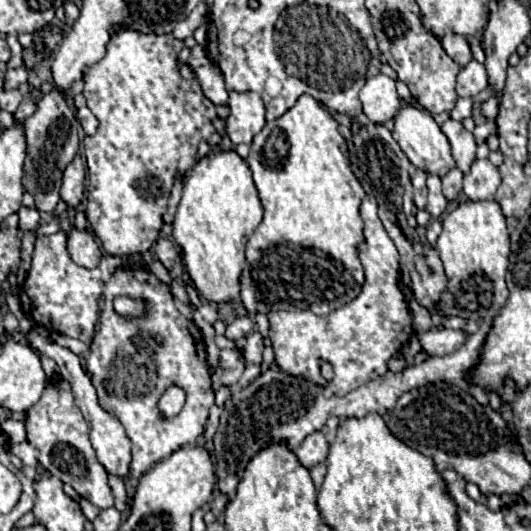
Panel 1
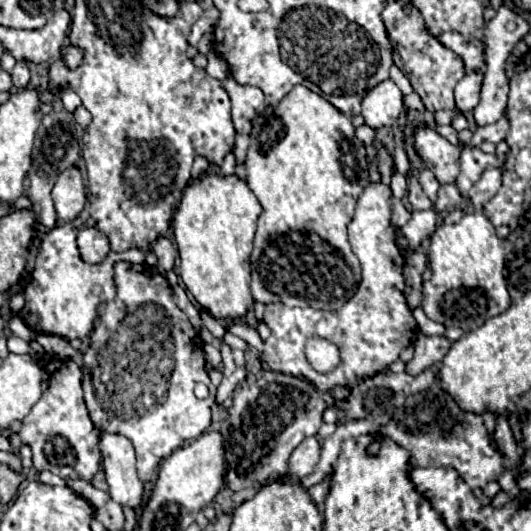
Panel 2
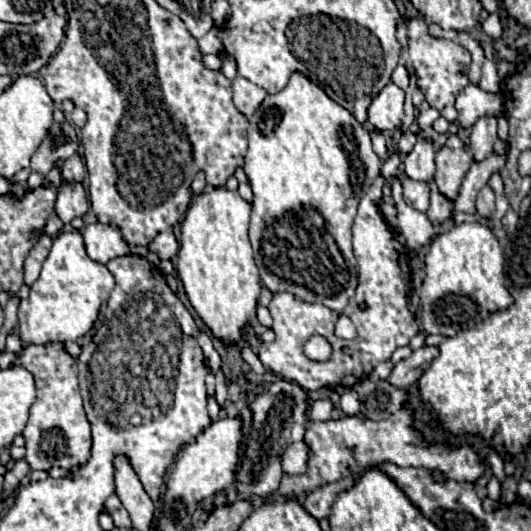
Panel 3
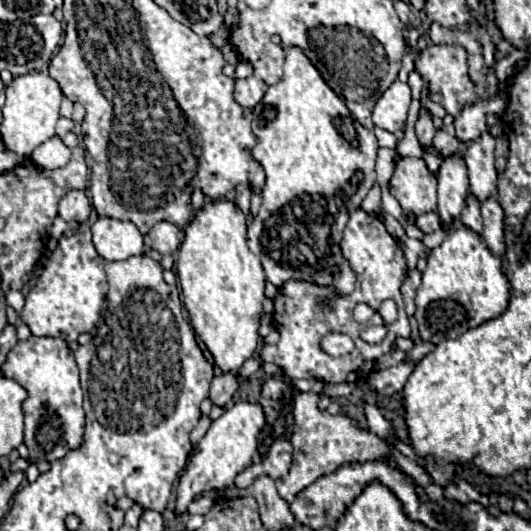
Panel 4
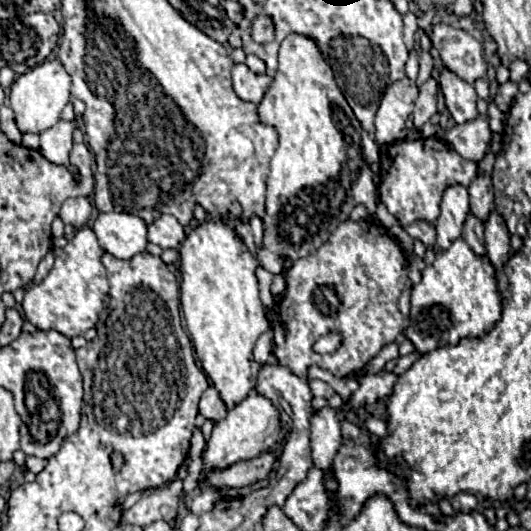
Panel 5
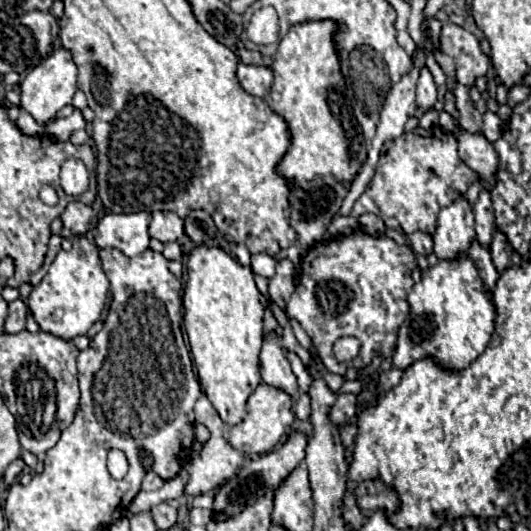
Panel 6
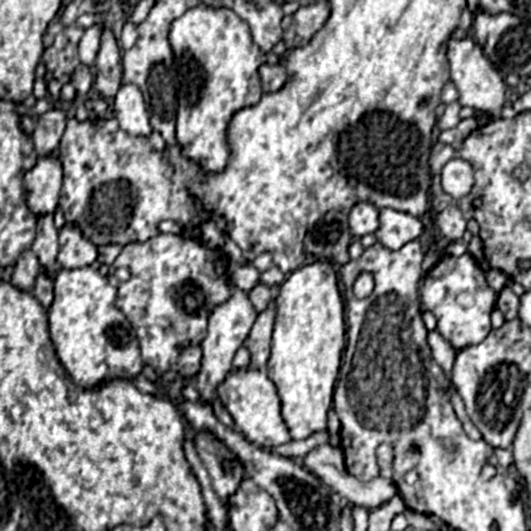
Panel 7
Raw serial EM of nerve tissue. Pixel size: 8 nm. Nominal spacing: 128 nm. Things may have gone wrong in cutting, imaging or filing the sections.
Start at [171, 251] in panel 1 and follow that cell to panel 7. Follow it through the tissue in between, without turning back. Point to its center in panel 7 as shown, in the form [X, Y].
[362, 218]

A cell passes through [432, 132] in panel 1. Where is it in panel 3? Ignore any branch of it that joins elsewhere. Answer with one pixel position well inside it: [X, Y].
[453, 166]

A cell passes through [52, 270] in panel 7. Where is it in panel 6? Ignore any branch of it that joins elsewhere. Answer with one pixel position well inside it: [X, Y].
[483, 207]

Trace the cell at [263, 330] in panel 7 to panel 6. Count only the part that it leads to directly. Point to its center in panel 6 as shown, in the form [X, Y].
[276, 371]

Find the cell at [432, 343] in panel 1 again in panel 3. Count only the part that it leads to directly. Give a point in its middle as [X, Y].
[407, 372]

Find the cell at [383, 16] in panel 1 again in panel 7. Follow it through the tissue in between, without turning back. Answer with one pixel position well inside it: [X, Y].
[49, 129]

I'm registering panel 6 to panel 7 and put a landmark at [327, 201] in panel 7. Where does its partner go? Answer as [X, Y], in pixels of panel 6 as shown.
[203, 201]

